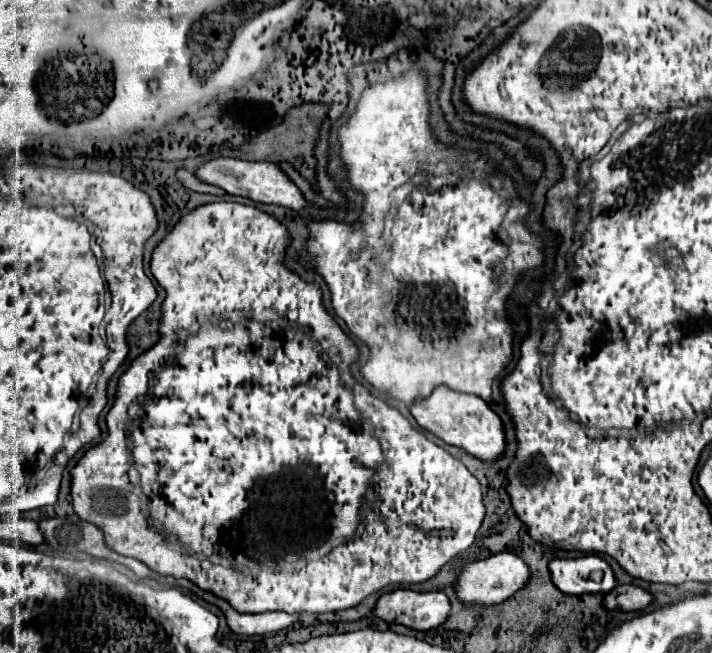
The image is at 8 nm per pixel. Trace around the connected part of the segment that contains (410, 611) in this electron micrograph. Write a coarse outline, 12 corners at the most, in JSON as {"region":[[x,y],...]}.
{"region":[[395,590],[373,614],[413,630],[449,616],[443,592]]}

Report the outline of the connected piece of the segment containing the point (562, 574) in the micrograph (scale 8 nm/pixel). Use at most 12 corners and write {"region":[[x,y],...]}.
{"region":[[599,556],[555,558],[565,594],[607,594],[613,572]]}

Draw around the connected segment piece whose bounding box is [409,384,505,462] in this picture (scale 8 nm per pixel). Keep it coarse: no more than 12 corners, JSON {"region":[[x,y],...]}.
{"region":[[437,386],[409,406],[417,424],[483,462],[505,450],[485,400]]}

